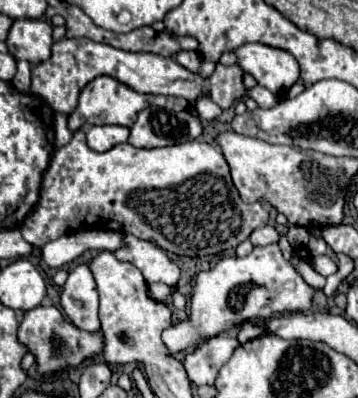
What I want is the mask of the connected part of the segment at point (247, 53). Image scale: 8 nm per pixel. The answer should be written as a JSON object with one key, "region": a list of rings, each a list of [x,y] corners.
{"region":[[[242,44],[234,54],[238,58],[238,66],[274,94],[288,90],[288,86],[292,86],[300,76],[298,62],[286,50],[270,48],[266,44]]]}

